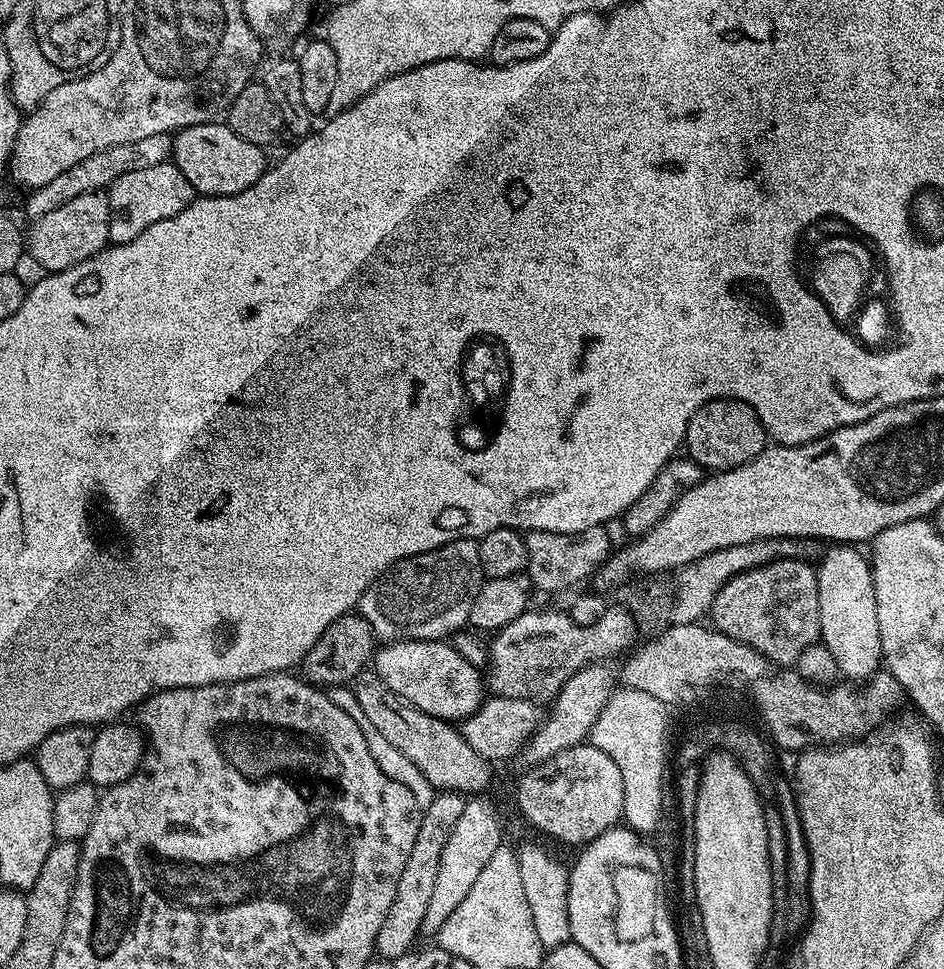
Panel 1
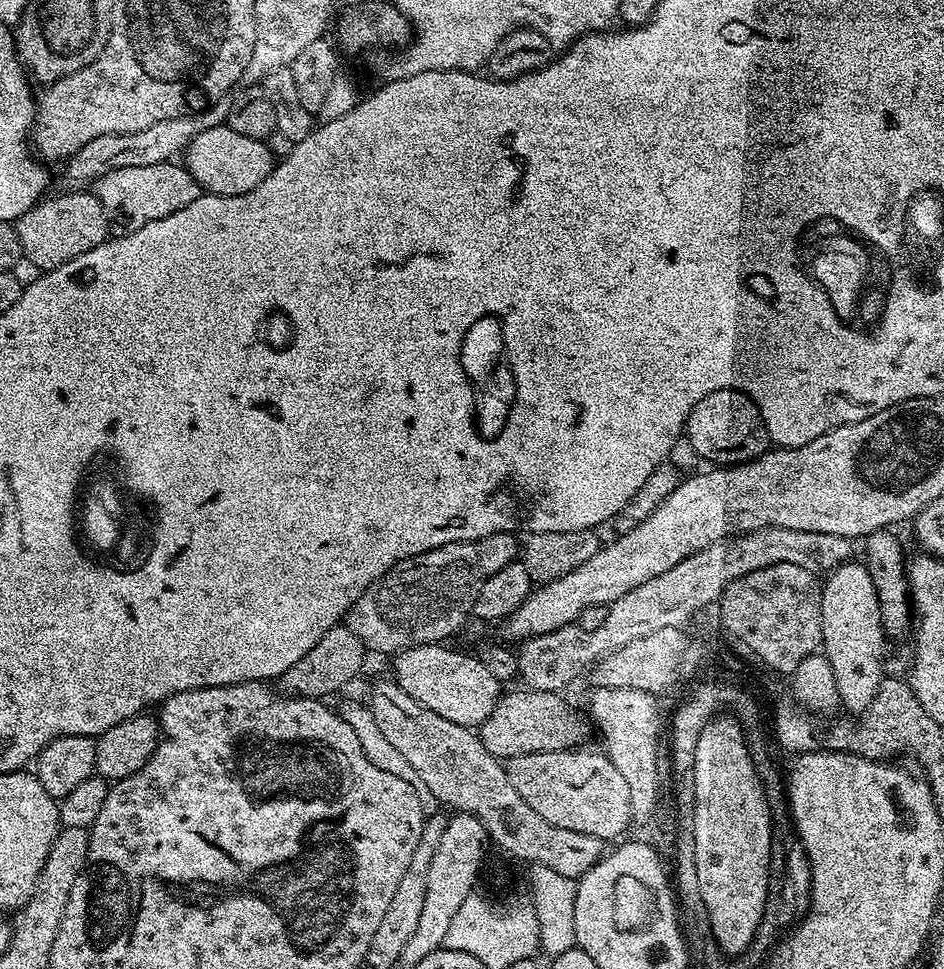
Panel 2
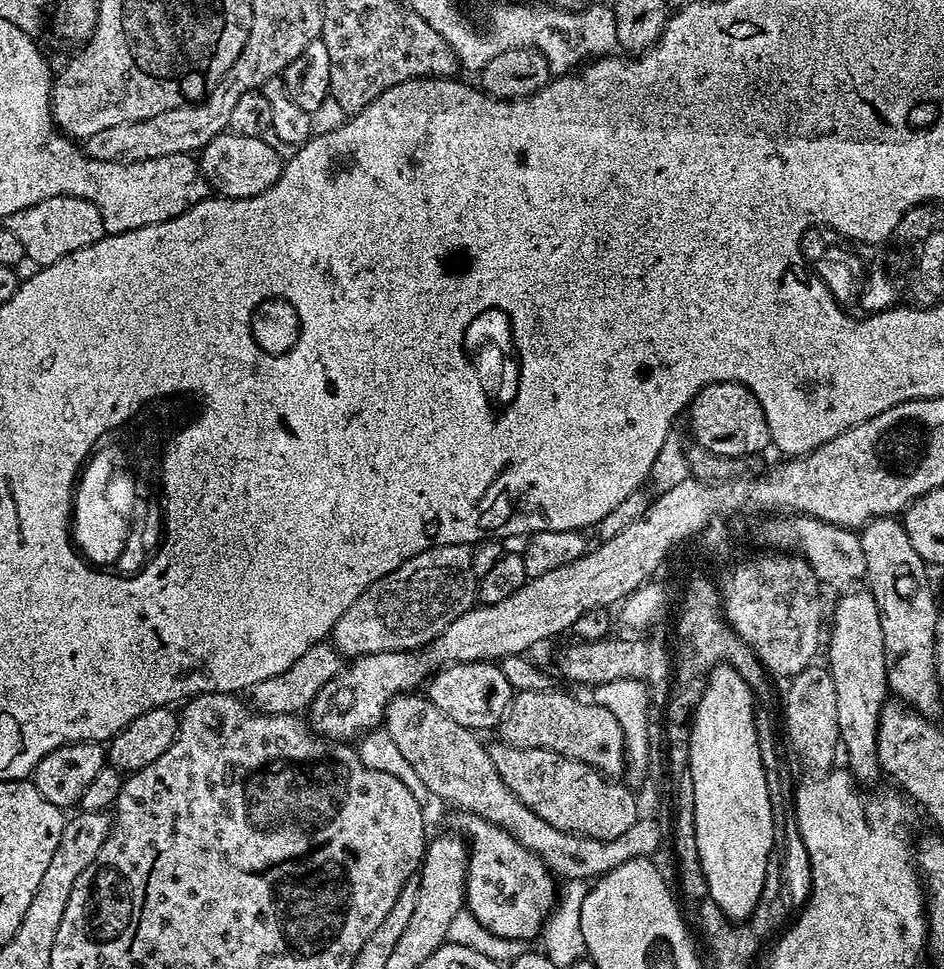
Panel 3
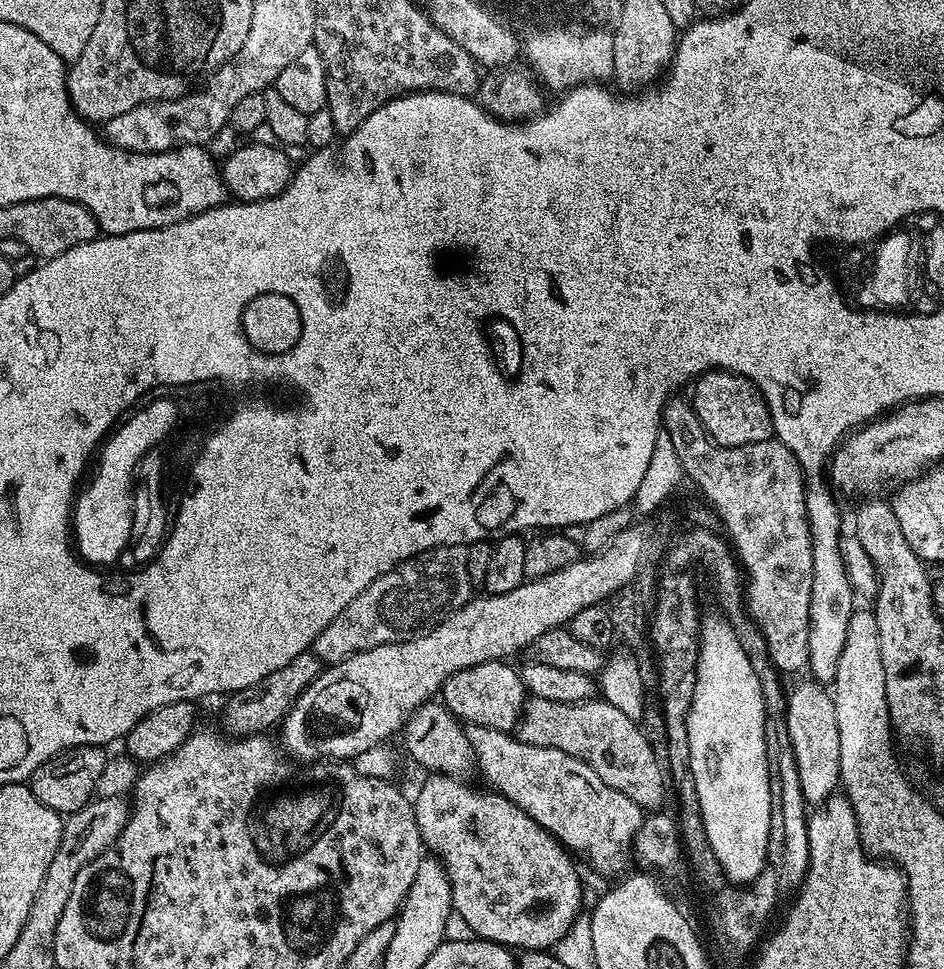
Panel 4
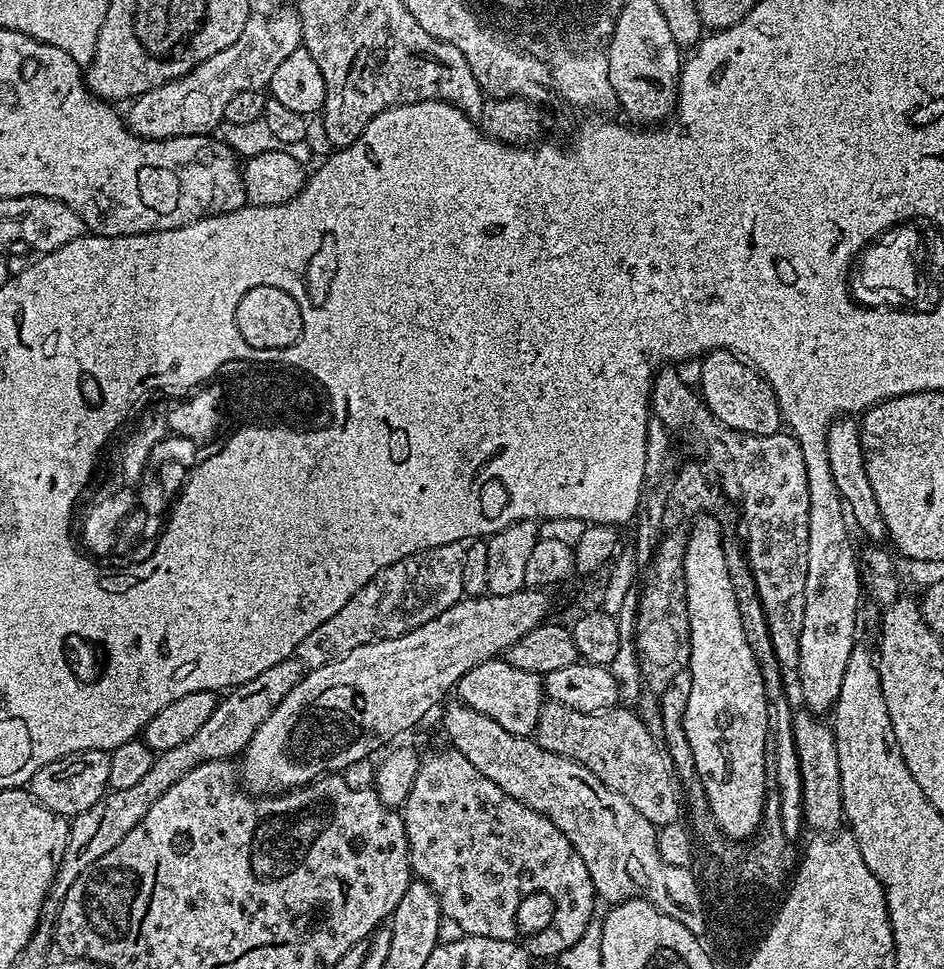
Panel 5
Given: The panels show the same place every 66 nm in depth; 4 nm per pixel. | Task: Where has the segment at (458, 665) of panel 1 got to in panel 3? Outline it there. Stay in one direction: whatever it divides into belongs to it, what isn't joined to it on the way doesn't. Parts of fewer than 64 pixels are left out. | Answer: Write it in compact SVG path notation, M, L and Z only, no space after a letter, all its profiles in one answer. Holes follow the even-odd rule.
M482 660L465 664L452 662L441 667L427 681L427 688L427 699L432 700L434 706L438 706L438 710L442 710L442 714L454 718L454 722L458 722L458 726L466 726L473 730L495 729L503 720L504 715L508 713L514 695L514 689L506 680L499 663Z

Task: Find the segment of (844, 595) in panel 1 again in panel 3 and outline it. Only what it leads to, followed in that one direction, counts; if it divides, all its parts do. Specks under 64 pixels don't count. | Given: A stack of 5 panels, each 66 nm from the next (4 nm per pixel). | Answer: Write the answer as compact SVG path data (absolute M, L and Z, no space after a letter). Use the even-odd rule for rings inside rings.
M867 590L861 592L848 592L836 604L836 609L830 612L830 628L832 633L826 636L826 652L828 648L828 661L826 667L834 678L834 690L838 693L838 730L842 752L848 755L846 767L857 781L876 780L882 776L880 759L876 753L876 739L880 715L885 700L889 699L888 662L884 659L884 635L882 622L878 614L878 606L874 602L872 593Z

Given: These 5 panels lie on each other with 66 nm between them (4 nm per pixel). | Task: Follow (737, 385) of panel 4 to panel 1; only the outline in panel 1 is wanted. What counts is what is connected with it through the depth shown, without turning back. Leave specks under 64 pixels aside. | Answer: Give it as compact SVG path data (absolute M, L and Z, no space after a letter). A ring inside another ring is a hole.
M711 400L702 405L690 418L684 435L683 447L687 459L693 460L704 470L737 468L762 454L770 437L762 426L758 414L741 400Z

